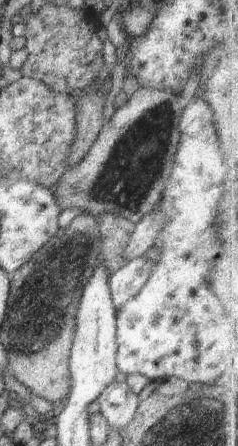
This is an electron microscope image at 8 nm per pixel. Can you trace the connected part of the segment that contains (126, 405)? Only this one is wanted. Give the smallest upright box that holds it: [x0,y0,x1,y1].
[98,382,141,430]

